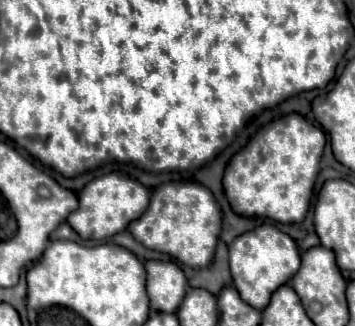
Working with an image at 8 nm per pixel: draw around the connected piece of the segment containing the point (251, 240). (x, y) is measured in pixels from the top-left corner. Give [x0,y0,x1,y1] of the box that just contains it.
[230,224,300,308]

